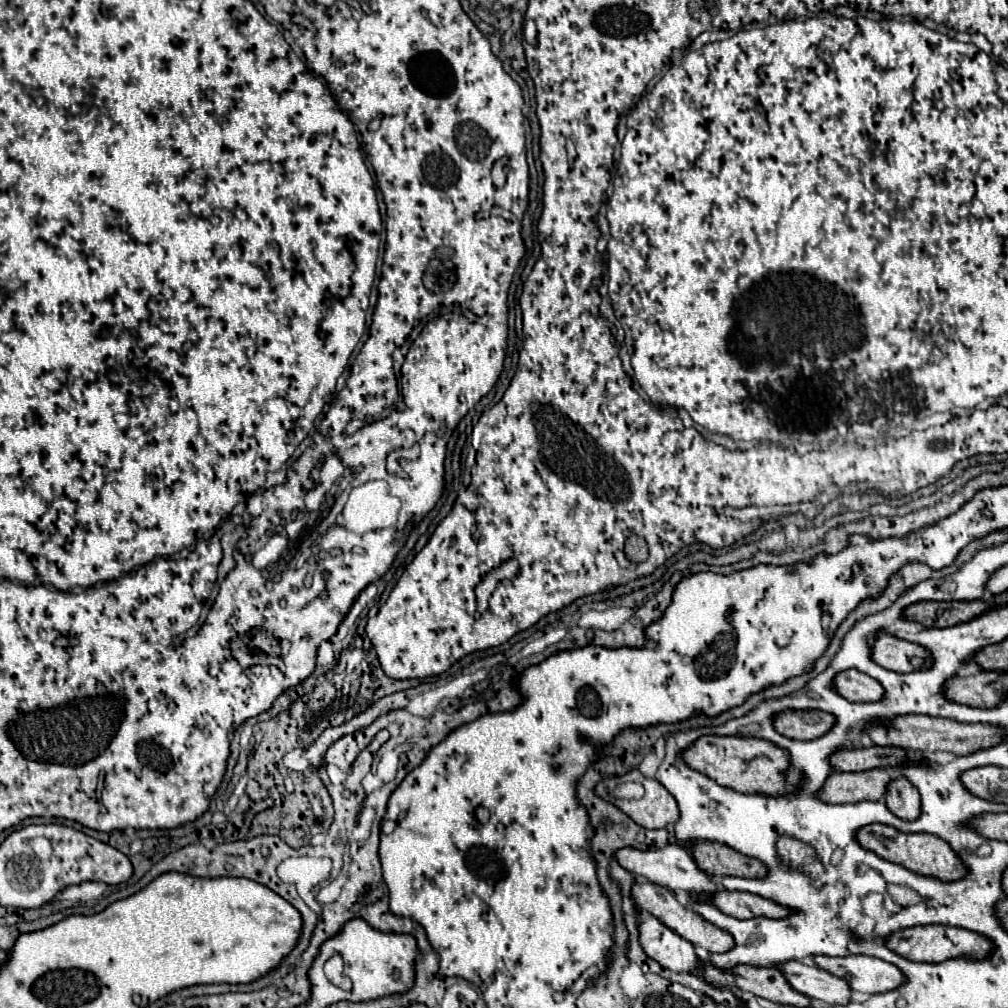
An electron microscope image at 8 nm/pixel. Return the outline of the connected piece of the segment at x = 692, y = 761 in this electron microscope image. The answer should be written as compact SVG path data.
M703 735L691 747L681 751L683 761L703 775L711 777L723 787L731 787L739 793L765 793L777 795L791 791L793 787L783 779L781 771L787 769L789 757L787 751L775 747L765 739L747 739L747 737L721 737L721 735Z

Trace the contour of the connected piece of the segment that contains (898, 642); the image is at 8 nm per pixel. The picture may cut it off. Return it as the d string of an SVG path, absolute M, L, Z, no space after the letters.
M879 631L871 643L871 659L885 669L909 673L929 665L929 653L915 643L903 641L889 631Z

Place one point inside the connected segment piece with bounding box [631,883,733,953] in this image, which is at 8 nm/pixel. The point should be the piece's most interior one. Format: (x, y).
(659, 901)

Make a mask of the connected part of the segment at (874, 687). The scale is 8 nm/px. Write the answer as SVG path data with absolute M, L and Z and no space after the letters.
M841 671L835 675L835 691L849 701L879 701L883 695L883 687L869 675L861 671Z

